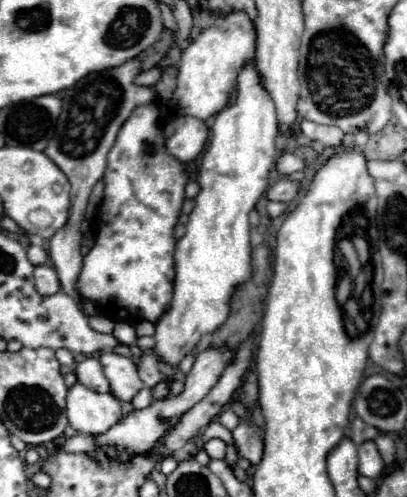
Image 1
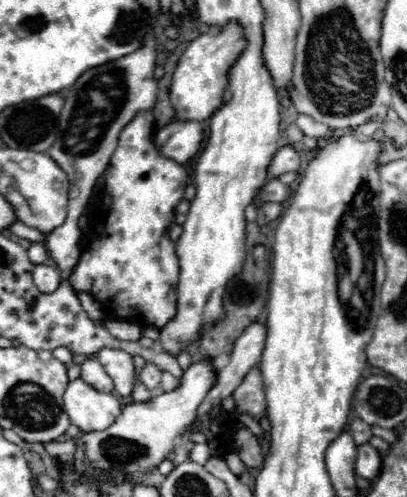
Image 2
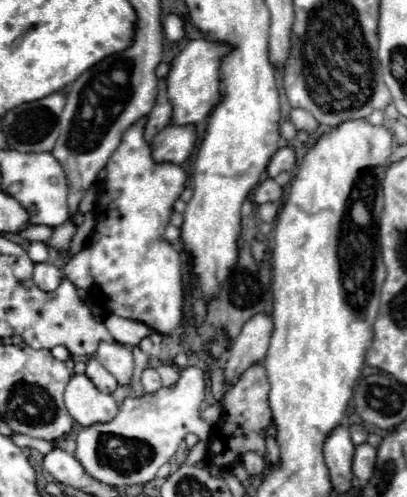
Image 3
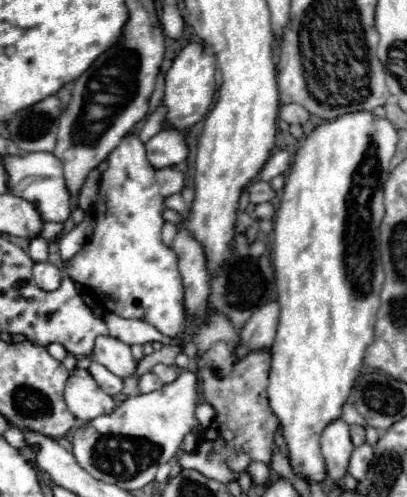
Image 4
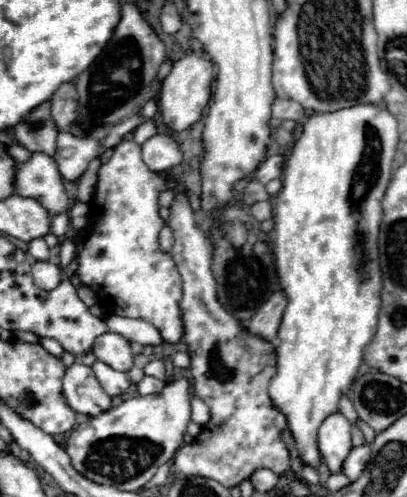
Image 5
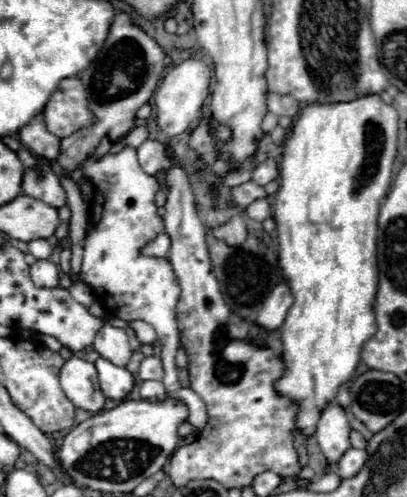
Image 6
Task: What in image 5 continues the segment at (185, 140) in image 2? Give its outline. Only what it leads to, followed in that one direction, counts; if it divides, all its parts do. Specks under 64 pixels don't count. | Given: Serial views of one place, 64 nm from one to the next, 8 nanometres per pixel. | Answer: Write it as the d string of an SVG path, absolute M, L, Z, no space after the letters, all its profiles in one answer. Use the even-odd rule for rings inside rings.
M156 134L142 144L142 158L152 172L164 172L182 162L182 150L172 134Z

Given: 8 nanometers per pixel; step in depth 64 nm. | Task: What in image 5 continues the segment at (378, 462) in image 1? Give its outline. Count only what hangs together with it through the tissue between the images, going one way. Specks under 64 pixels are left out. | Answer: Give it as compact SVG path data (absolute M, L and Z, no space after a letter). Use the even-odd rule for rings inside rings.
M368 444L352 448L350 456L344 462L344 474L350 480L358 480L362 476L362 472L364 472L364 466L366 466L368 460L370 460L370 446Z

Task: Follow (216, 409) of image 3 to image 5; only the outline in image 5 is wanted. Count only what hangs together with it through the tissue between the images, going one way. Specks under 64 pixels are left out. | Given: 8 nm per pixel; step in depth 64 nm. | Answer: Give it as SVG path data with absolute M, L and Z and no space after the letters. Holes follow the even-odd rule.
M192 398L192 420L200 426L210 420L210 408L200 398Z

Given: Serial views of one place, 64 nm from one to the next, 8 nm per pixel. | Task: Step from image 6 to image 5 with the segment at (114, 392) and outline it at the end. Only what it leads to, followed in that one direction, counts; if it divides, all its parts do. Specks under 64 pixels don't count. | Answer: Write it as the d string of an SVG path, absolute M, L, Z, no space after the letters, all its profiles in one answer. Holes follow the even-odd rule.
M96 360L96 362L92 364L92 372L96 374L96 378L98 378L100 386L104 388L104 392L110 394L110 396L120 396L120 394L124 394L124 390L130 386L128 374L116 372L116 370L112 370L110 366L106 366L104 362L98 362L98 360Z

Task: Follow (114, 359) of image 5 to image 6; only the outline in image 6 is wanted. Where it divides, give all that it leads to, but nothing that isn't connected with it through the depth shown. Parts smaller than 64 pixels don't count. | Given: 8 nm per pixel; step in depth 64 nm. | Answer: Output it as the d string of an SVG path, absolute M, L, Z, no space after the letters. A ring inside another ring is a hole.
M106 322L104 328L96 334L96 338L94 338L94 350L96 350L102 358L110 360L110 362L116 364L116 366L126 366L128 360L130 360L130 356L132 356L126 330L114 328L114 326L110 326L108 322Z

